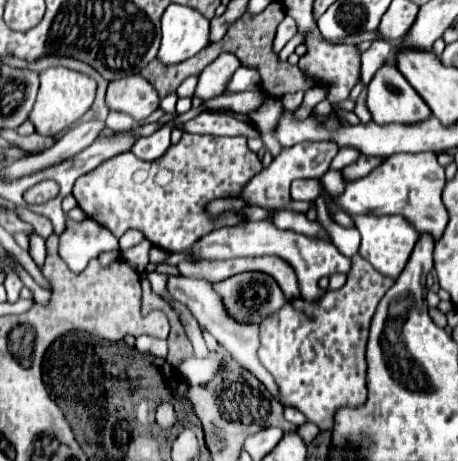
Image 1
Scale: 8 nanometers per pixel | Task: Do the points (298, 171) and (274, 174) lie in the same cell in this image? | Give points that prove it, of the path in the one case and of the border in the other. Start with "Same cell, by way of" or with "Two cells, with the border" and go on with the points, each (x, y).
Same cell, by way of (286, 174)

